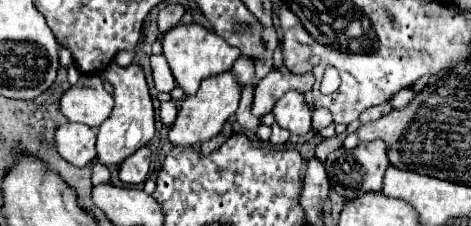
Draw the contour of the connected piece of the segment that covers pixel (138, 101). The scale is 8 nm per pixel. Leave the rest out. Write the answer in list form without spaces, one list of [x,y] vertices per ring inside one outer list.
[[[110,63],[104,71],[100,71],[100,79],[108,81],[114,87],[114,93],[112,93],[114,109],[108,121],[104,121],[102,127],[98,129],[98,143],[96,143],[98,161],[102,165],[118,165],[126,157],[130,157],[134,151],[148,145],[148,141],[156,135],[154,107],[152,107],[152,99],[148,93],[146,77],[138,65],[132,63],[128,67],[120,67],[116,63]]]

